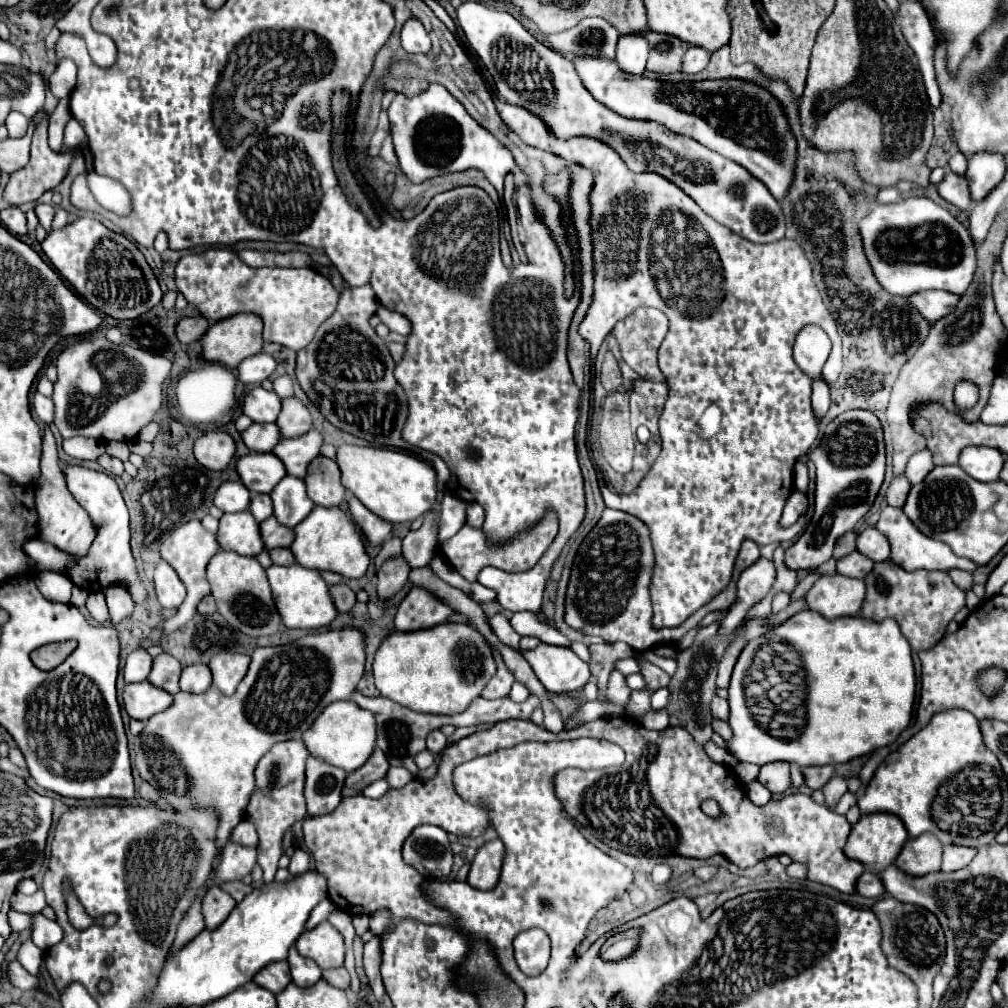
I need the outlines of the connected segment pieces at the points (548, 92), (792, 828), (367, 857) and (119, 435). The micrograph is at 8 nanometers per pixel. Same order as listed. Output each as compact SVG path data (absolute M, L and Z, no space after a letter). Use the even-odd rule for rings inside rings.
M481 1L463 3L457 21L485 67L495 79L497 93L519 107L539 115L557 137L589 135L611 145L635 173L655 171L677 183L715 221L729 227L751 243L773 243L785 237L786 222L781 205L769 189L739 163L703 147L695 139L667 131L655 121L627 119L591 97L579 81L571 59L537 41L511 13Z
M623 715L615 719L597 719L573 731L561 731L559 735L563 735L565 739L577 739L577 737L605 739L623 747L627 753L625 763L615 769L599 769L599 771L565 769L555 777L555 791L565 811L605 845L629 855L653 855L653 857L683 855L683 857L707 859L715 853L721 853L739 869L753 867L765 857L785 853L795 863L807 867L809 881L829 885L841 893L855 893L855 881L861 877L865 867L843 855L843 845L851 831L851 825L843 815L829 811L825 805L817 805L807 795L789 795L783 797L781 801L769 801L767 807L753 805L751 801L747 801L745 791L739 789L737 775L731 769L713 763L707 757L705 749L697 745L685 729L667 727L663 731L649 731L641 727L635 719ZM707 797L715 797L719 801L723 817L711 819L705 813L701 813L699 805Z
M521 719L495 723L491 729L487 727L445 747L439 753L441 765L429 781L411 781L401 789L389 789L379 799L367 799L363 795L343 797L333 813L307 817L303 821L303 841L307 851L315 857L317 871L327 877L331 901L349 915L389 911L391 921L387 923L387 933L393 931L403 919L455 927L457 917L451 911L443 911L425 895L423 883L427 883L427 877L401 859L401 845L409 833L423 823L437 825L453 835L479 837L489 825L487 813L477 805L467 805L459 795L455 795L451 773L461 761L469 761L503 747L513 747L523 741L557 741L557 733L551 733L533 721Z
M85 335L57 355L53 423L63 439L85 435L99 441L131 441L143 425L153 421L161 407L163 383L169 371L171 361L165 357L143 357L133 349L125 351L125 345L115 345L105 337Z

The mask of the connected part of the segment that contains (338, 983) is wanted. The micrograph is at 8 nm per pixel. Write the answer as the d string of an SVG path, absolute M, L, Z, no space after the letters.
M337 967L337 969L329 969L329 971L323 971L323 979L329 983L329 985L335 985L339 989L345 989L349 985L349 973L345 967Z

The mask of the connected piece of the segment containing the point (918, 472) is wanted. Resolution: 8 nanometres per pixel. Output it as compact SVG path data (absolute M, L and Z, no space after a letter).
M923 449L921 453L915 453L909 463L907 463L907 469L905 469L905 475L907 479L911 481L911 485L919 483L925 479L925 475L935 467L933 463L933 457L931 457L931 451L929 449Z

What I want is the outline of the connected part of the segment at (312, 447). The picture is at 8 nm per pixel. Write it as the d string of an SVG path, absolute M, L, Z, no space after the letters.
M309 431L303 437L293 437L293 439L281 439L273 453L283 461L287 475L293 477L303 477L309 461L319 455L319 447L323 445L323 439L317 431Z

